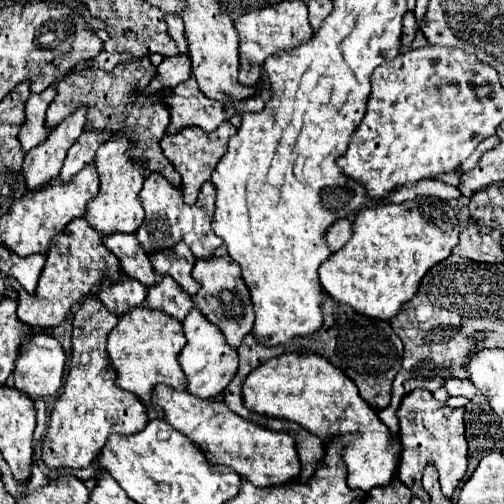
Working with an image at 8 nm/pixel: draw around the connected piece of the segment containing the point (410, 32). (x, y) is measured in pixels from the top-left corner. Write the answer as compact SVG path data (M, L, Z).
M408 12L402 20L402 46L410 46L416 34L416 18L412 12Z

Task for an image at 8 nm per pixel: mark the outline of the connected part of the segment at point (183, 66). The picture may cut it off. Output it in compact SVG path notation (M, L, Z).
M178 54L178 58L164 58L164 62L158 66L158 74L150 82L150 90L144 88L140 94L158 92L164 88L174 88L178 82L184 82L190 78L190 58L188 54Z

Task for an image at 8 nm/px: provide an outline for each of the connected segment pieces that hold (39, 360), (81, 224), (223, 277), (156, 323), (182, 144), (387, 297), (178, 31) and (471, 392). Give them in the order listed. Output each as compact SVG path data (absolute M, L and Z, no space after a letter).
M34 334L28 340L28 344L20 344L20 356L16 358L16 368L14 368L14 386L32 398L52 396L62 386L64 362L66 362L66 354L56 338L48 334Z
M76 218L72 220L72 224L66 226L64 232L60 232L52 240L36 294L24 292L24 288L14 280L10 280L10 286L18 292L18 318L28 326L46 330L46 328L60 326L66 320L72 304L88 296L94 296L104 278L108 278L110 282L116 282L120 280L120 276L122 276L120 262L102 244L100 234L84 218Z
M222 244L220 248L216 248L216 254L210 260L198 260L194 270L198 270L194 272L194 278L202 284L200 292L192 298L196 308L200 308L200 312L224 332L230 346L238 348L242 338L252 330L254 324L252 300L250 300L248 286L242 280L240 266L228 256L228 250Z
M138 306L120 318L118 326L108 336L108 356L110 364L116 370L116 386L136 394L148 408L152 408L158 418L164 418L164 412L152 404L152 390L158 384L168 384L172 388L186 388L188 380L178 364L178 354L184 348L186 338L182 324L162 312L154 312L146 306Z
M224 122L214 132L204 132L202 128L194 128L192 126L192 128L180 130L176 136L164 136L160 146L164 150L164 156L174 164L176 172L182 176L182 196L184 196L186 204L194 204L196 202L200 186L210 180L210 174L214 172L214 168L220 162L220 158L226 154L228 140L234 134L236 134L236 128L230 122Z
M430 196L430 198L410 200L404 204L378 204L374 208L362 208L354 218L352 232L354 232L352 238L338 252L334 252L332 258L320 264L318 268L320 284L334 300L350 304L356 312L378 320L390 320L398 314L404 302L416 296L422 276L436 262L450 256L450 250L458 244L460 224L454 208L448 202Z
M166 14L166 24L168 24L168 34L176 40L180 52L188 52L188 42L184 40L184 22L180 20L180 16Z
M448 378L444 380L444 388L450 396L464 396L472 402L486 402L484 396L480 396L480 392L474 388L474 384L470 384L470 380L458 380L458 378Z

